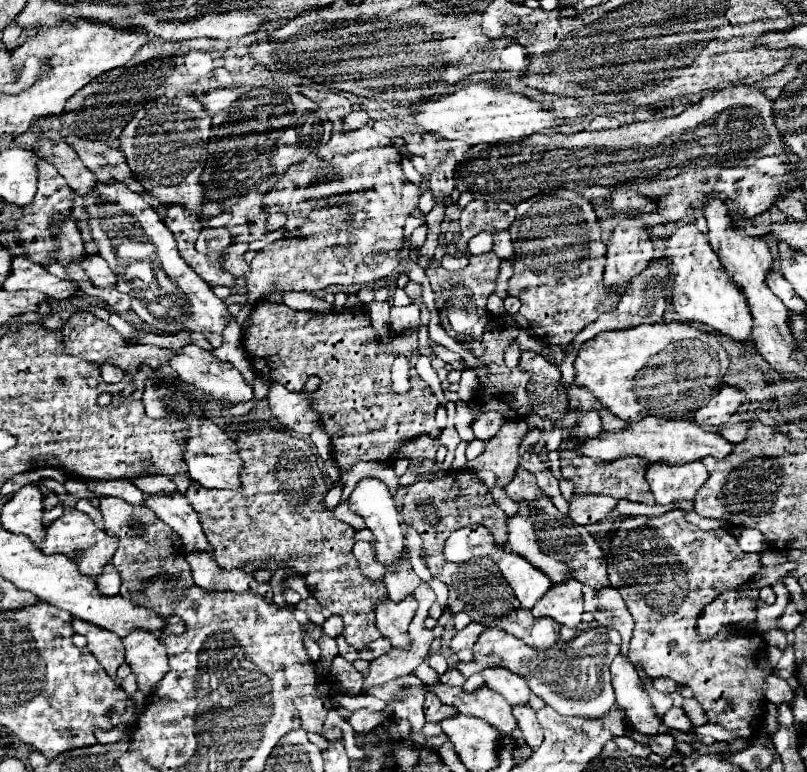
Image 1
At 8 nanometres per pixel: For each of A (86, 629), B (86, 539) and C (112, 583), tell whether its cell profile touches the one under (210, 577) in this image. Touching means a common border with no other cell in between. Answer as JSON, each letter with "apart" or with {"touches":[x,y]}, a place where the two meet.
{"A":"apart","B":"apart","C":"apart"}

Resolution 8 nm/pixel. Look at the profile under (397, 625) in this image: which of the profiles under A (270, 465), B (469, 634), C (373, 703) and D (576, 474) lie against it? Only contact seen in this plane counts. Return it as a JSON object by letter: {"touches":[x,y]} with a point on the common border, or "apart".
{"A":{"touches":[375,616]},"B":"apart","C":"apart","D":"apart"}

